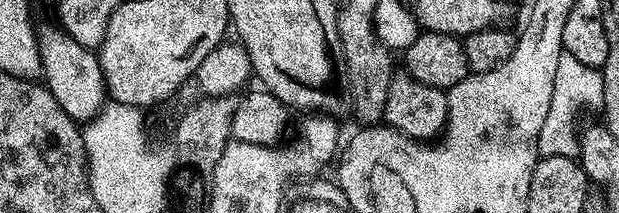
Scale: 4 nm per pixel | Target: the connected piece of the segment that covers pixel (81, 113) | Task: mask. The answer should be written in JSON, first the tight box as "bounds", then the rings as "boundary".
{"bounds":[36,23,107,121],"boundary":[[[53,23],[36,28],[44,86],[48,87],[55,101],[63,105],[63,109],[72,119],[87,121],[101,110],[107,99],[101,62],[90,48],[79,45],[79,41],[68,35],[64,27]]]}

